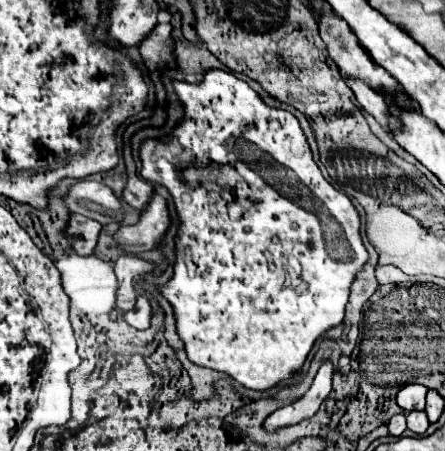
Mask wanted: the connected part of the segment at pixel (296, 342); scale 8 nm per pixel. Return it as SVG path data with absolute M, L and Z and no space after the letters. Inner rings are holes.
M210 68L206 72L202 72L202 80L192 84L192 82L186 82L186 80L172 80L172 86L174 86L174 92L184 108L184 116L180 120L180 124L176 126L176 144L172 146L166 146L162 152L154 150L154 142L152 140L144 140L138 154L140 154L140 160L142 160L142 170L140 170L140 176L144 180L150 180L150 182L158 182L162 186L168 188L170 196L174 198L174 208L176 208L176 218L178 218L178 234L174 238L174 244L176 244L176 254L180 258L190 258L194 264L174 264L174 274L172 278L158 286L158 290L162 292L162 296L170 302L170 306L174 308L174 316L176 316L176 332L180 336L180 340L184 342L184 350L186 350L186 356L188 360L192 360L194 364L198 366L204 366L204 368L212 368L212 370L218 370L218 372L224 372L228 376L232 376L238 384L242 384L244 388L248 390L256 390L256 392L264 392L264 390L270 390L274 388L276 384L284 382L284 380L290 380L294 378L296 374L300 374L304 362L306 362L306 356L310 354L314 342L324 336L328 330L340 326L344 322L344 312L346 312L346 304L348 304L348 296L350 296L350 286L352 282L356 280L358 272L364 268L364 264L368 262L368 250L362 242L362 236L360 236L360 214L358 210L354 208L352 200L336 190L320 172L318 164L314 162L312 158L312 150L310 150L310 144L300 128L300 122L294 114L290 114L288 110L282 110L282 108L272 108L268 106L260 94L256 94L248 82L244 82L242 78L234 76L232 72L228 70L218 70L218 68ZM280 166L288 168L294 172L294 176L306 186L308 194L306 192L290 192L288 196L280 194L280 188L282 188L282 182L280 182ZM234 198L246 198L252 202L250 210L240 218L240 220L230 220L228 218L228 202L232 202ZM334 220L340 230L328 230L328 222ZM264 250L270 250L274 254L274 272L268 268L268 262L264 258Z

